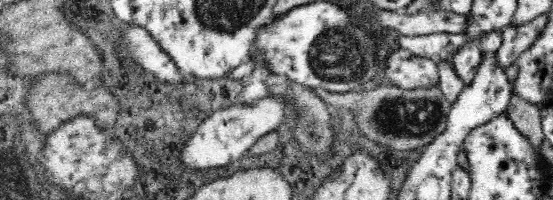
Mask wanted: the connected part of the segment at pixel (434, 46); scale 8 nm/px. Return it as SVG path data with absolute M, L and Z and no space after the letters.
M446 33L421 36L403 35L399 36L398 41L401 49L437 62L457 51L457 46L461 44L461 35Z

